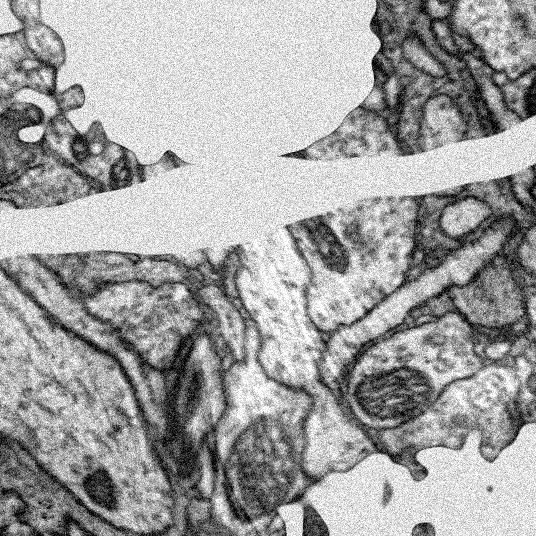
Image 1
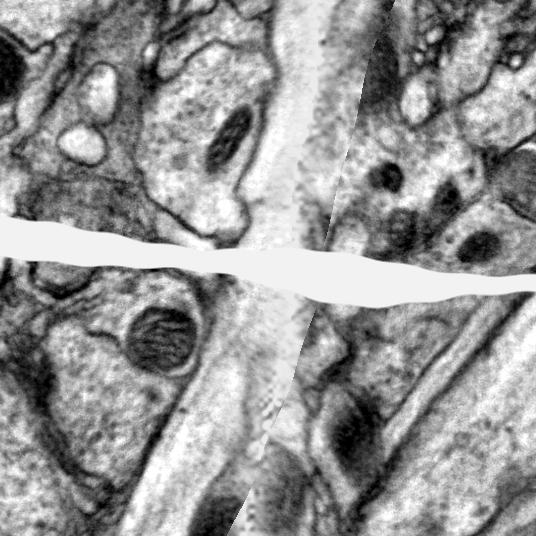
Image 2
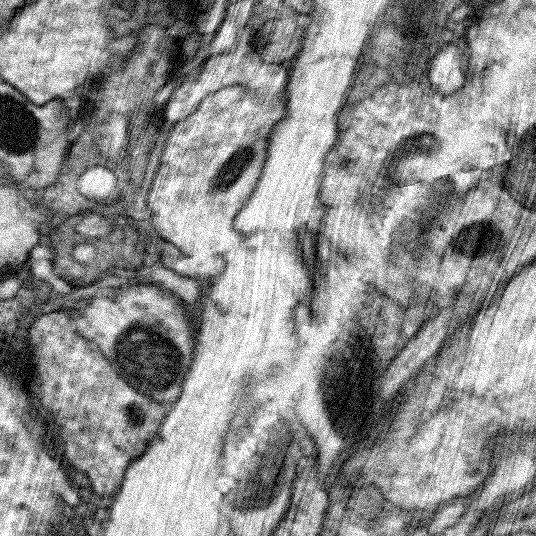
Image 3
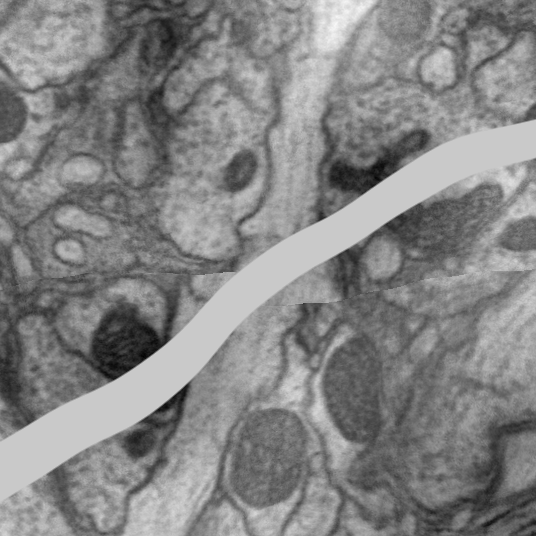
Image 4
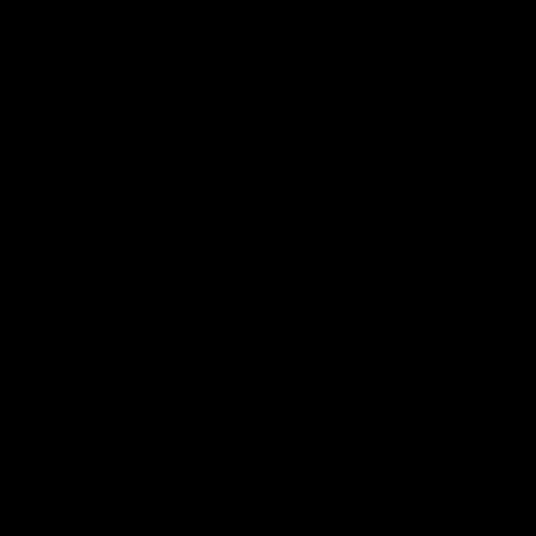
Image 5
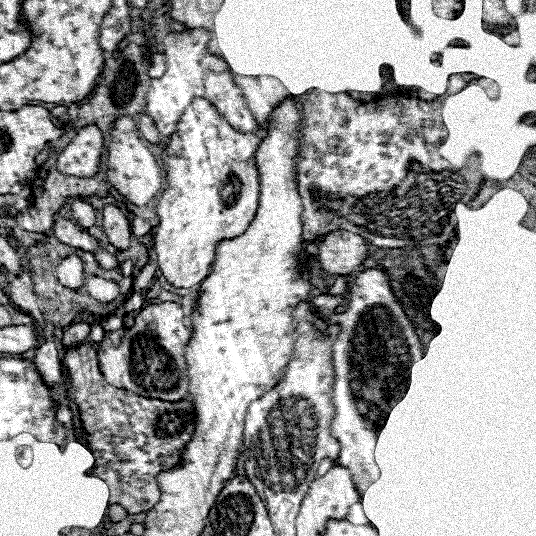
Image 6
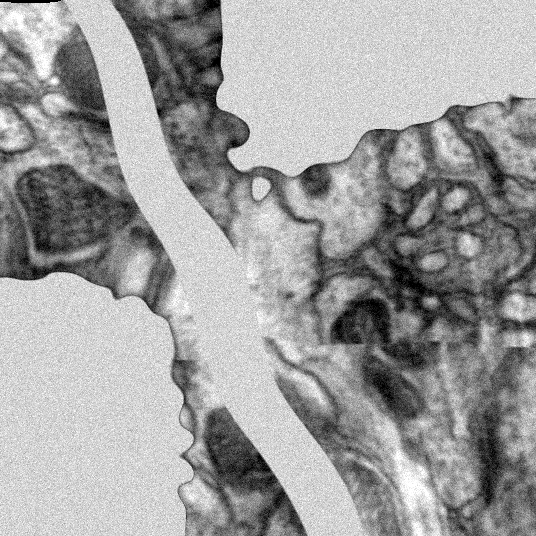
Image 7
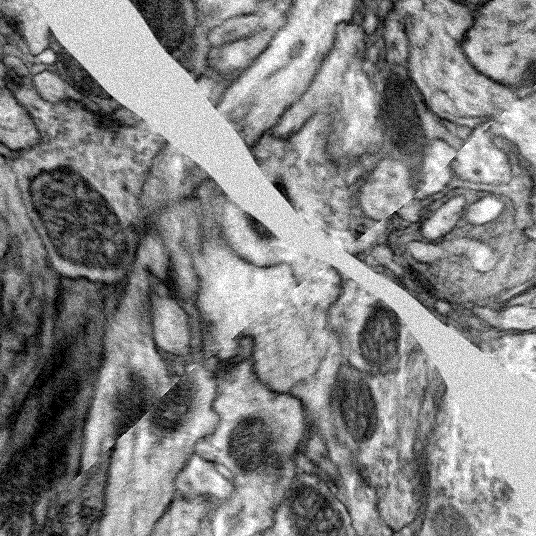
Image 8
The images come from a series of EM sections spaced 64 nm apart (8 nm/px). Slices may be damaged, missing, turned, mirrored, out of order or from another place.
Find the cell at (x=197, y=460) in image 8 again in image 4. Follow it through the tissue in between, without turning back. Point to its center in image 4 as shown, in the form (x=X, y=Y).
(x=310, y=525)

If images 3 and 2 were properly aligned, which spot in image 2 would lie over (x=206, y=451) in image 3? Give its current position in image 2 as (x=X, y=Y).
(x=229, y=419)

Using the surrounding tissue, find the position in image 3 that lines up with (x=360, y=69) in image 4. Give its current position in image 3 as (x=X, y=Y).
(x=374, y=68)

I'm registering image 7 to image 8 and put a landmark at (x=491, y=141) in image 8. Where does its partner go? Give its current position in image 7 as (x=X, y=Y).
(x=462, y=135)

